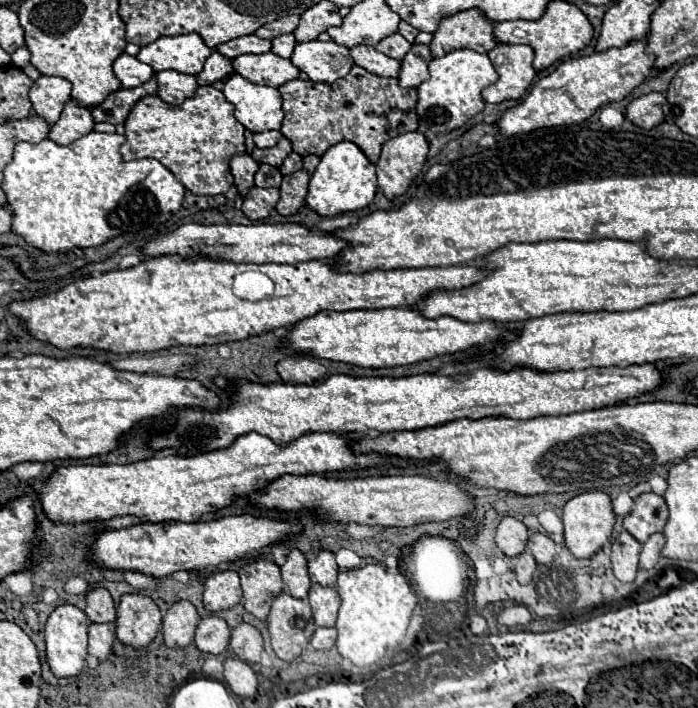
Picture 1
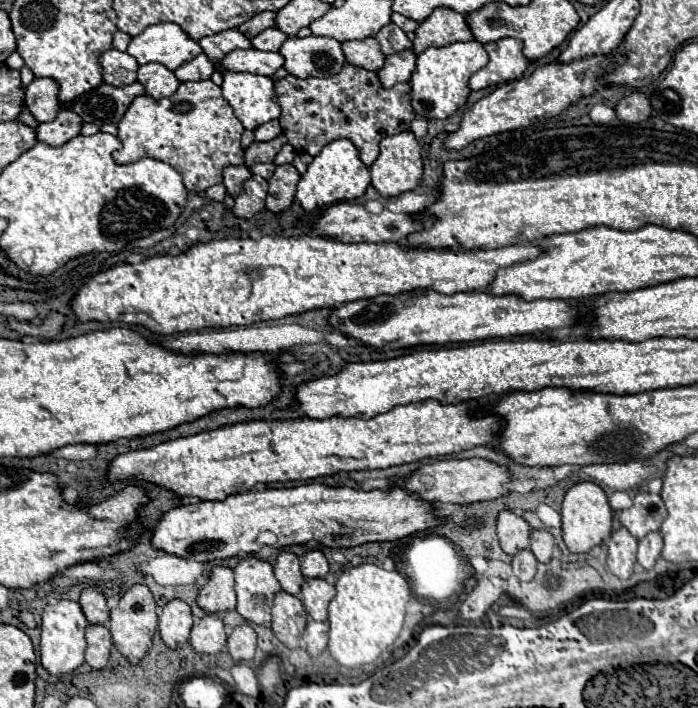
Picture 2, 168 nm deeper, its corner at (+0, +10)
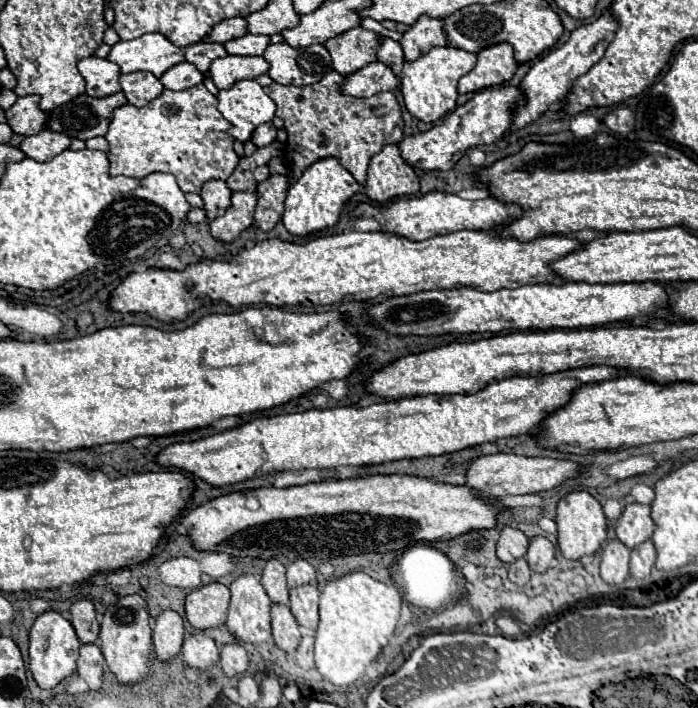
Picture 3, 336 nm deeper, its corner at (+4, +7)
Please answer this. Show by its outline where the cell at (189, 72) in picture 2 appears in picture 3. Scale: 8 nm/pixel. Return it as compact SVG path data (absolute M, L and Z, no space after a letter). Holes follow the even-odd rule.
M180 62L160 76L160 82L168 90L186 90L190 86L200 84L202 80L204 80L204 74L198 72L198 68L194 68L194 64L190 62Z

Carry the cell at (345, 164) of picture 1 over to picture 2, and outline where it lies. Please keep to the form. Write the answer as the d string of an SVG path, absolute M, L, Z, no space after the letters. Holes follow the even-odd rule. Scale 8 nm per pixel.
M338 139L338 141L328 143L320 151L320 155L316 155L312 159L306 173L300 177L296 201L302 205L304 211L312 213L312 211L318 211L322 207L334 205L338 201L354 201L354 199L364 195L368 185L370 185L370 171L360 161L356 147L346 139Z

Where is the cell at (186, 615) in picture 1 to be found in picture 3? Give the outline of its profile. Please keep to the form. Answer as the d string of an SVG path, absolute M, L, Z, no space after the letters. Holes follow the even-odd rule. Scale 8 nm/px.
M164 610L155 619L152 638L158 660L170 660L178 656L184 642L184 618L174 610Z

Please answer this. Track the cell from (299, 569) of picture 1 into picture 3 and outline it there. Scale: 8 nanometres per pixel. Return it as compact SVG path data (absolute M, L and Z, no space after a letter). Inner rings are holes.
M268 560L262 572L262 584L272 602L288 604L288 586L286 586L286 566L278 560Z

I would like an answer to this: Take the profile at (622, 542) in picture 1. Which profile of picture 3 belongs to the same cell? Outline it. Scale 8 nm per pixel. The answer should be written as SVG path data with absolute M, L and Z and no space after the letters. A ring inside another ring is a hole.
M620 540L606 542L602 550L600 576L608 584L622 584L628 578L628 560L630 560L630 550Z

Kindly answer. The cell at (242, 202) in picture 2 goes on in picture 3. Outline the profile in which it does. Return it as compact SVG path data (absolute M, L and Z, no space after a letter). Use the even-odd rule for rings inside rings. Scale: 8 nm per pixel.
M234 192L232 206L226 210L226 214L210 222L210 234L216 240L224 240L224 242L236 240L238 234L254 222L256 204L258 204L256 192Z

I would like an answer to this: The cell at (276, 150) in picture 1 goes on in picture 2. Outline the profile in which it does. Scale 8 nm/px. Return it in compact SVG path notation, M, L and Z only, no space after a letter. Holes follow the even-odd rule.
M278 135L274 141L254 141L248 149L246 149L246 167L252 167L254 163L272 163L276 153L282 149L282 145L286 143L284 135Z

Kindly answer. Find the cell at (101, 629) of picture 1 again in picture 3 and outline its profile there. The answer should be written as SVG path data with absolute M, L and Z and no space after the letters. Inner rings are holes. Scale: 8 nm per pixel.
M82 644L80 646L80 658L78 658L78 674L86 680L86 684L92 690L98 690L102 686L102 668L104 668L104 656L98 644Z

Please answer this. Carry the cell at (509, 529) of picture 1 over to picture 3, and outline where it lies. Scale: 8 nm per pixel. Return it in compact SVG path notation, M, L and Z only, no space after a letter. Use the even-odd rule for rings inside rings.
M504 526L498 538L498 558L502 562L514 562L518 558L524 558L528 550L528 538L522 530Z

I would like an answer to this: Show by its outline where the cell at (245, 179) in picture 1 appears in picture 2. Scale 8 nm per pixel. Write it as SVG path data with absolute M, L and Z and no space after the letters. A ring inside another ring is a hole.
M238 165L238 167L226 167L222 171L224 175L224 187L226 187L226 193L232 195L232 197L238 197L242 193L242 185L246 179L252 177L252 173L248 171L246 165Z

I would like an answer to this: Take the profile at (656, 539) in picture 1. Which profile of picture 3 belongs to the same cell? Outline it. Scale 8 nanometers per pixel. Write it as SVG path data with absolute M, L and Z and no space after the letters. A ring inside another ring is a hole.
M652 540L642 542L638 548L632 550L630 556L630 576L632 578L646 578L650 576L650 570L656 562L656 548L652 544Z

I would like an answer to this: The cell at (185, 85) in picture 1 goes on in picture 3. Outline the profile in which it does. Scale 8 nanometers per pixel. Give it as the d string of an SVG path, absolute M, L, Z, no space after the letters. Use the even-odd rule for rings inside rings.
M130 72L120 76L122 92L126 94L128 102L134 106L146 106L150 100L158 98L164 88L162 82L152 72Z

